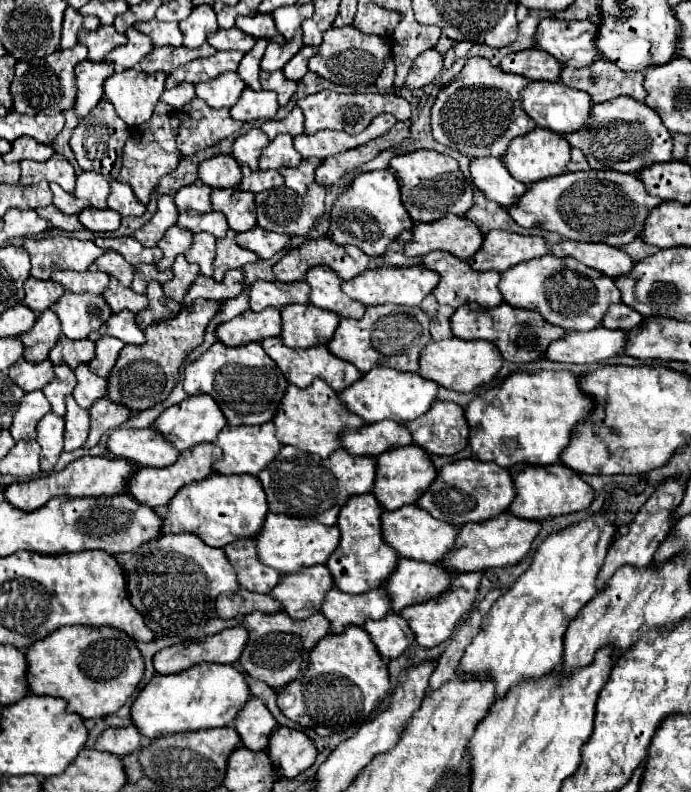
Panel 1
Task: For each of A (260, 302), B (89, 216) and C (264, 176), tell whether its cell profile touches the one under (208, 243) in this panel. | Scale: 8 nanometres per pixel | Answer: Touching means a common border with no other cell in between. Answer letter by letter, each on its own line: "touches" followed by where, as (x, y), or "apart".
A: apart
B: apart
C: apart

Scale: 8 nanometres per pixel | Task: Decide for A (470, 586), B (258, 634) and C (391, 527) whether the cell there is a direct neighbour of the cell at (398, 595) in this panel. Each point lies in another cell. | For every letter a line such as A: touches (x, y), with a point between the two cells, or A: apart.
A: touches (429, 598)
B: apart
C: touches (419, 560)

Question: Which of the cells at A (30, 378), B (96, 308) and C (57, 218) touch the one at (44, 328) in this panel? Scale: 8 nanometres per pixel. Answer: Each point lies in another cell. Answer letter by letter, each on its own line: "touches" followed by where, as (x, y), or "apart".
A: touches (32, 361)
B: touches (59, 320)
C: apart

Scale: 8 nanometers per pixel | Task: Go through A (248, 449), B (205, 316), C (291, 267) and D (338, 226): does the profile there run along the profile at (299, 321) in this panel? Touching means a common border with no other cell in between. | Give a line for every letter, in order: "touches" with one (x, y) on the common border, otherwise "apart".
A: apart
B: apart
C: apart
D: apart

